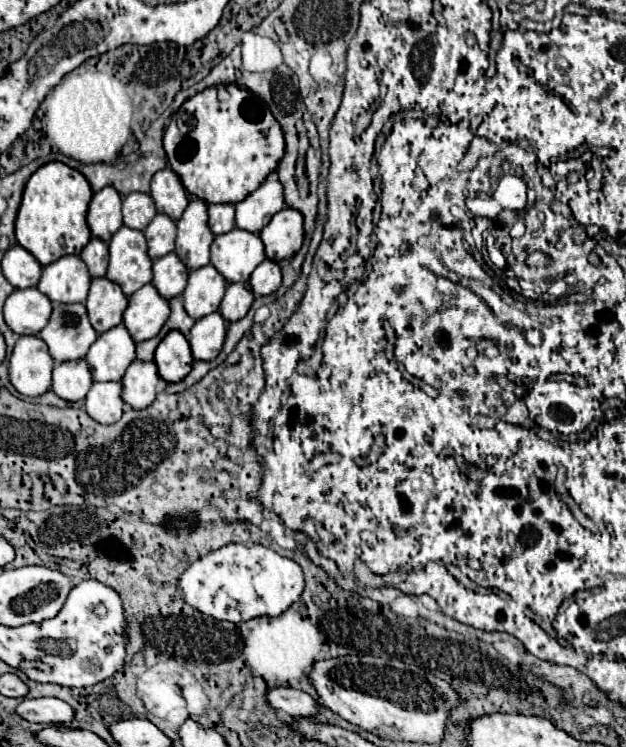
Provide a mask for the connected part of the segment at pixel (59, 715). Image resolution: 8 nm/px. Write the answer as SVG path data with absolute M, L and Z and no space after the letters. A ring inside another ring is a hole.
M42 697L42 699L24 699L18 705L18 715L22 715L30 723L46 723L46 725L58 725L58 723L70 723L74 719L72 707L56 697Z

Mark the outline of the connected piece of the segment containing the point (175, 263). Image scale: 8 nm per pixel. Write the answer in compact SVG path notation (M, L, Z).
M168 253L154 261L154 287L160 291L162 297L172 299L180 295L188 283L188 269L180 261L176 253Z

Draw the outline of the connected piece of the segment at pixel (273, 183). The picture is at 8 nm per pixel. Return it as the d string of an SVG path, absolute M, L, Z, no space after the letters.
M266 179L244 201L236 203L236 225L240 229L260 233L270 219L286 207L284 187L278 179Z

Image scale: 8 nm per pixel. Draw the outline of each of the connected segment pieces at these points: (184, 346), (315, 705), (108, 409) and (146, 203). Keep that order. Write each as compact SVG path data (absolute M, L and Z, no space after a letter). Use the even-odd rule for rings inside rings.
M170 331L158 345L154 357L160 377L168 383L182 381L192 369L192 351L180 331Z
M290 687L270 689L268 703L292 717L316 717L322 711L320 703L314 697Z
M94 383L88 397L86 397L86 411L92 419L96 419L98 423L116 423L122 417L122 409L124 409L124 401L120 399L122 395L122 383Z
M130 193L122 201L122 215L124 215L124 225L130 229L144 229L156 215L156 205L154 199L146 193Z

